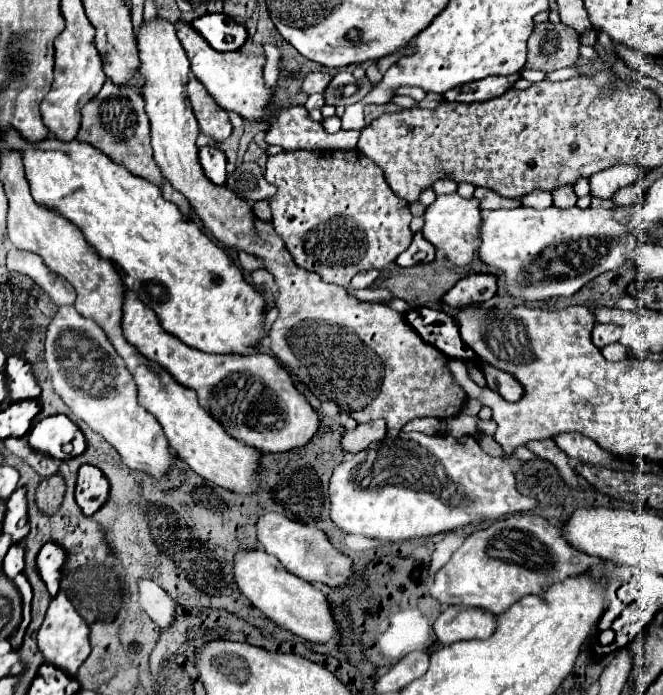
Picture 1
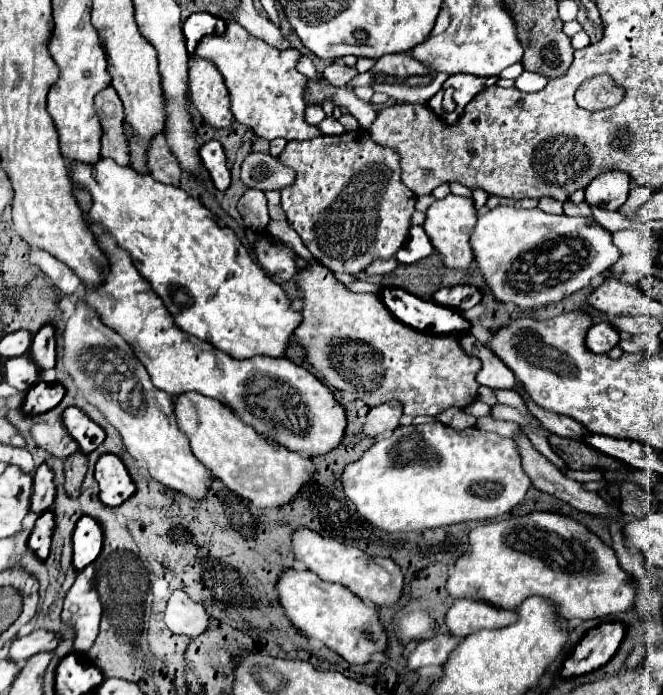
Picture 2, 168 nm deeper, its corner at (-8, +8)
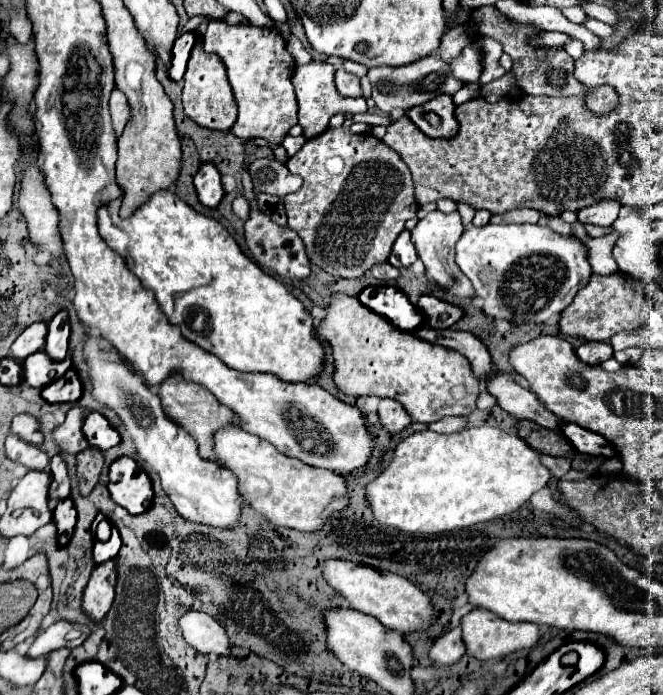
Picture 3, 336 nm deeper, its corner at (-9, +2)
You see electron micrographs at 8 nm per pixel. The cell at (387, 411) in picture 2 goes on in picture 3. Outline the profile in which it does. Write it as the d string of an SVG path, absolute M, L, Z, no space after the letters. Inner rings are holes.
M381 399L377 415L379 415L381 427L389 433L399 433L411 423L411 417L403 409L403 405L397 401L391 401L391 399Z

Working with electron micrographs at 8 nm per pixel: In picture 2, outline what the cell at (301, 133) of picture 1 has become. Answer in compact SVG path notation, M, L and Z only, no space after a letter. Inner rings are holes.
M226 23L226 27L228 31L224 31L224 35L206 35L198 43L196 55L216 63L230 91L232 113L236 121L248 125L258 137L264 137L268 141L276 137L282 137L286 141L304 141L318 137L320 129L304 121L306 77L294 67L300 53L296 49L280 51L248 33L238 23Z

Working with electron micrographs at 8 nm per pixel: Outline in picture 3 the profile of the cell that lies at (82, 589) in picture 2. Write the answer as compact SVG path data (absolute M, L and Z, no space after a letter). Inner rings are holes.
M115 559L101 563L93 569L89 583L83 591L83 601L81 601L81 609L87 617L91 617L95 623L99 623L105 613L109 611L113 597L115 597L115 589L113 589L113 581L117 579L117 571L115 571Z

